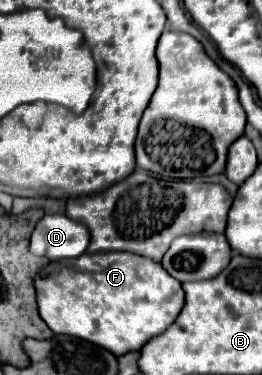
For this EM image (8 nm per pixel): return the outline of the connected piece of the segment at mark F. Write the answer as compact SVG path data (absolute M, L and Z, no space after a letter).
M131 252L83 254L79 260L59 260L59 264L49 264L41 272L45 274L39 274L35 278L35 288L39 314L45 324L55 334L83 338L91 344L107 348L109 352L115 352L115 356L141 350L147 340L165 332L185 306L185 292L181 288L181 282L175 280L161 264Z

